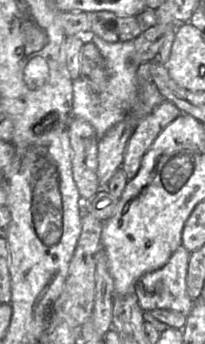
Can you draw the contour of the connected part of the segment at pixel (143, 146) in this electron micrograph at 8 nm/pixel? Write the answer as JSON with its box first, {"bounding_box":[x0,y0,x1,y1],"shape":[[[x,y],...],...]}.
{"bounding_box":[121,100,180,181],"shape":[[[165,100],[138,124],[129,139],[121,165],[128,181],[137,175],[144,154],[158,135],[180,114],[172,102]]]}

